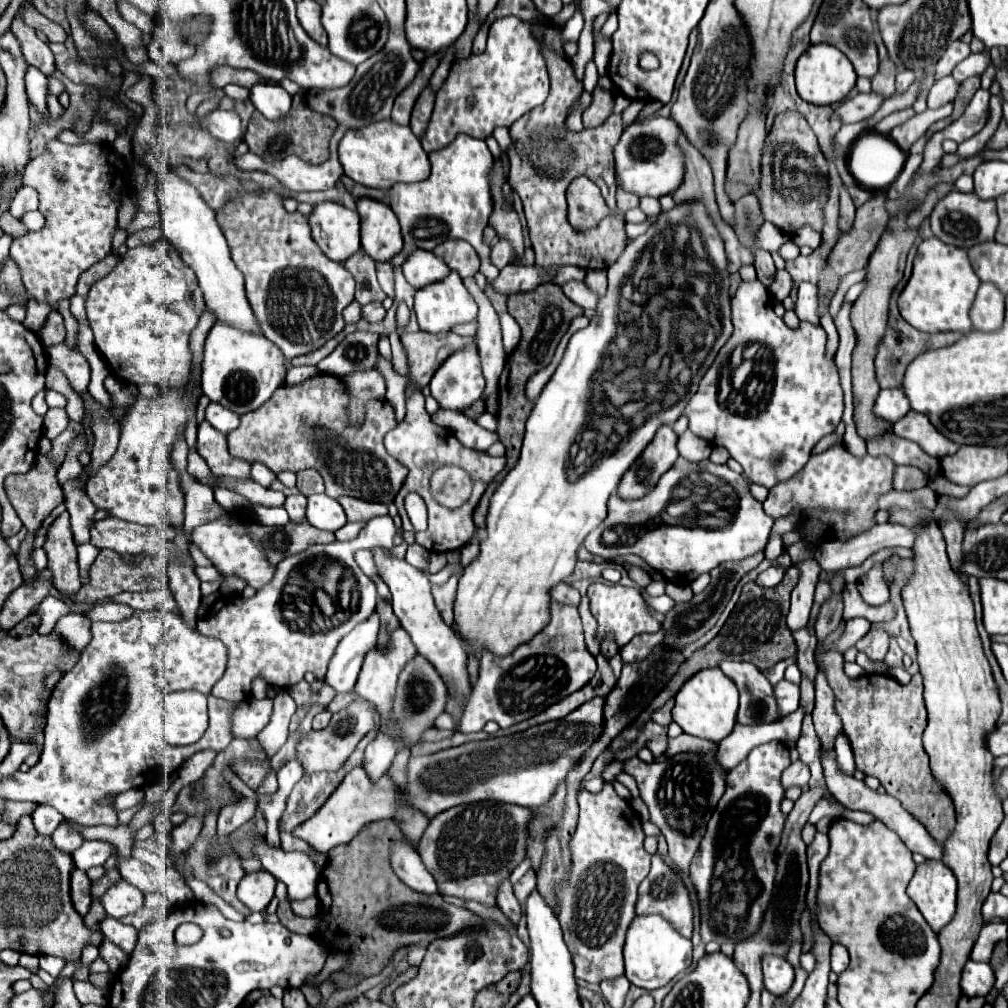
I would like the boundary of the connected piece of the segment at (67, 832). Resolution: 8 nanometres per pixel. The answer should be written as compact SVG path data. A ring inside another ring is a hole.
M59 826L59 828L53 832L51 840L53 840L53 844L55 844L61 852L67 852L67 854L73 854L73 852L83 844L83 838L81 838L75 830L71 830L69 826Z

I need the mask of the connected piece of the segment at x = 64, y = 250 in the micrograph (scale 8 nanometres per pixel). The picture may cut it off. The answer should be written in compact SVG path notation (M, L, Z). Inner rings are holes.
M57 138L49 140L45 152L27 164L23 184L39 192L39 212L45 216L45 226L15 238L11 258L19 264L25 288L35 300L55 310L61 300L75 294L79 274L111 252L119 206L131 190L129 172L131 166L101 142L71 146Z

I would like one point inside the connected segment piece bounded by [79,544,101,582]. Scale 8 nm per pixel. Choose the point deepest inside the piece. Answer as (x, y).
(87, 552)

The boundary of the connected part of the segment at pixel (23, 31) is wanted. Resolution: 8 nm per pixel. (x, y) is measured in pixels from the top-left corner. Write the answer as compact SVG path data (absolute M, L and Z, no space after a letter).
M13 20L10 30L15 33L20 43L23 54L29 64L37 66L45 76L51 76L55 72L55 58L53 52L45 42L41 42L33 28L25 26L19 20Z

